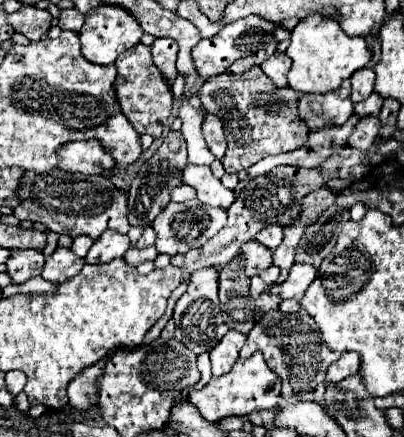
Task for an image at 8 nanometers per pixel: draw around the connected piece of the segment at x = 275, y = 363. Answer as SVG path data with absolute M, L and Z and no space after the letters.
M270 310L262 320L248 332L248 340L240 350L240 358L250 358L254 352L262 352L268 368L278 374L282 380L282 396L312 392L318 384L324 382L326 368L340 358L338 352L328 352L324 340L320 340L320 330L308 312L284 314L280 310Z

